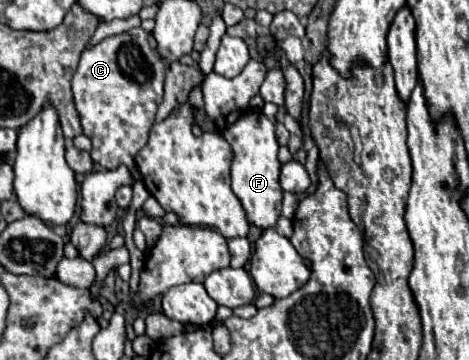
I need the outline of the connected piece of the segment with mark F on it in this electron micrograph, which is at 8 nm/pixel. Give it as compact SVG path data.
M247 110L241 118L223 132L223 138L231 144L233 162L231 162L231 182L233 192L241 200L247 220L259 228L275 226L277 218L281 216L281 200L283 190L279 186L279 168L281 162L277 160L277 138L275 138L275 122L263 116L261 110Z

